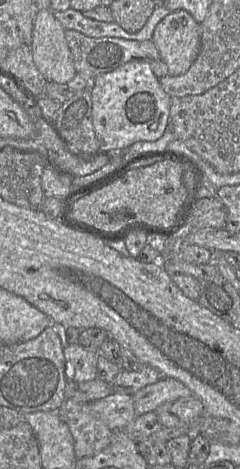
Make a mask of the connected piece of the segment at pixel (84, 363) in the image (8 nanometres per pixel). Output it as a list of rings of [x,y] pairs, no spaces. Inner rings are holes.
[[[79,343],[64,348],[65,375],[68,381],[85,382],[97,378],[99,351],[88,350]]]

